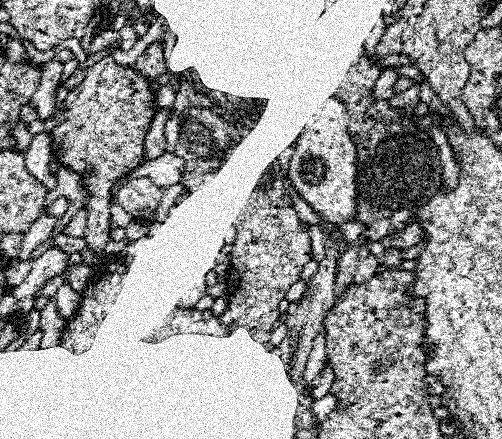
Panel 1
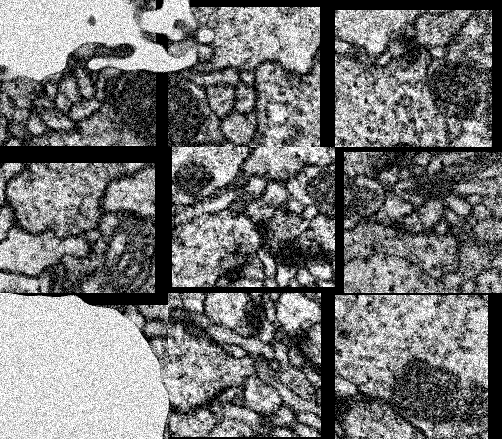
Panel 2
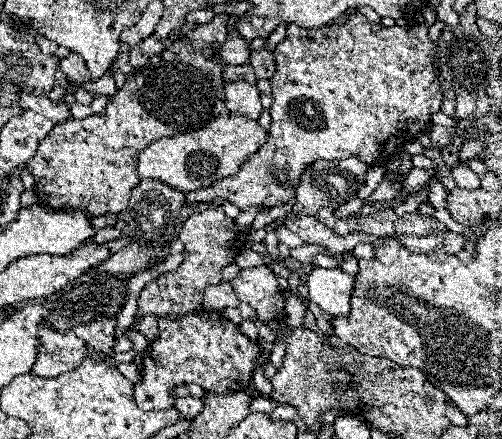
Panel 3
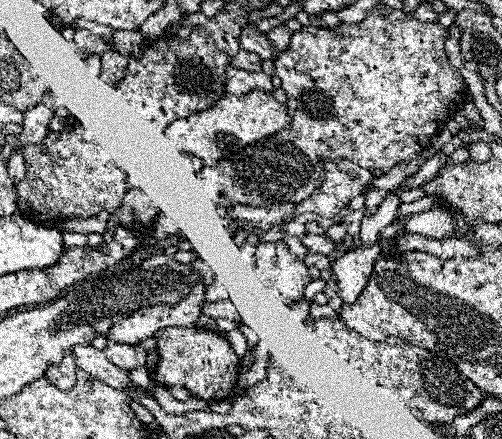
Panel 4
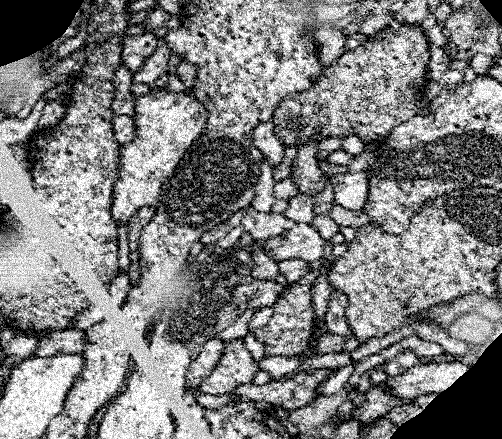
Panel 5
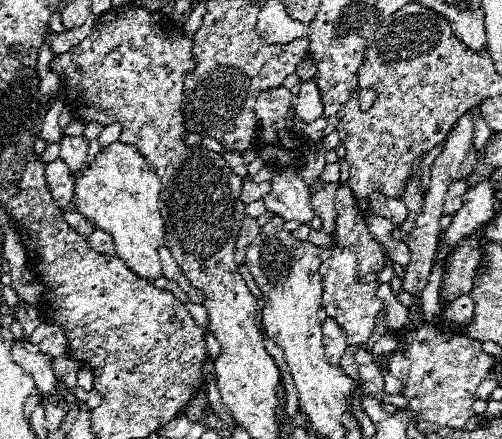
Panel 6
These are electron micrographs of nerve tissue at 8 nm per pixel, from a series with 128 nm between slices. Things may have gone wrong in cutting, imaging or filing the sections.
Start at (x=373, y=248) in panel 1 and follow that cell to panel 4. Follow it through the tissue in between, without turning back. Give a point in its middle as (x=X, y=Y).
(x=279, y=39)

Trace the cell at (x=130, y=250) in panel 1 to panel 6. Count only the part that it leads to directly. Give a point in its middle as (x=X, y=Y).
(x=309, y=106)

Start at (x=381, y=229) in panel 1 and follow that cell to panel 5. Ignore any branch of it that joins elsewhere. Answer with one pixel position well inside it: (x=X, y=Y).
(x=54, y=269)

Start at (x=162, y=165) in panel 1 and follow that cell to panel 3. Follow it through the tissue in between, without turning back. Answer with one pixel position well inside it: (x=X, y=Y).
(x=217, y=297)

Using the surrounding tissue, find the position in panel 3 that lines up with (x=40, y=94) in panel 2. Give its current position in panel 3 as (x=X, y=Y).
(x=54, y=91)

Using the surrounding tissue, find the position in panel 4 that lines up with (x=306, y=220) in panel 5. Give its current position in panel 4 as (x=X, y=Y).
(x=307, y=264)

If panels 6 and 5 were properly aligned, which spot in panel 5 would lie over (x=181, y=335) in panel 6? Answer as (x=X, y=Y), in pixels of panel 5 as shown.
(x=99, y=260)

